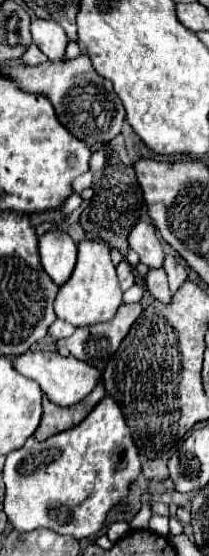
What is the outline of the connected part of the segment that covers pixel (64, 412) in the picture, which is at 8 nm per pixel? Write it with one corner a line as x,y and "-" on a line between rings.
102,383
82,401
78,403
78,407
54,407
54,403
50,403
46,397
42,397
42,405
44,405
44,415
42,421
34,433
36,441
46,441
52,435
58,435
66,429
72,429
76,425
82,423
82,419
88,417
88,413
96,407
96,403
104,397
104,387

